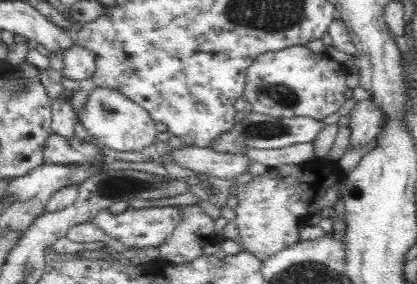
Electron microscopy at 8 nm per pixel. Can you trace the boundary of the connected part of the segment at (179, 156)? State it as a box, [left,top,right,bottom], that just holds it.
[169,146,251,181]

